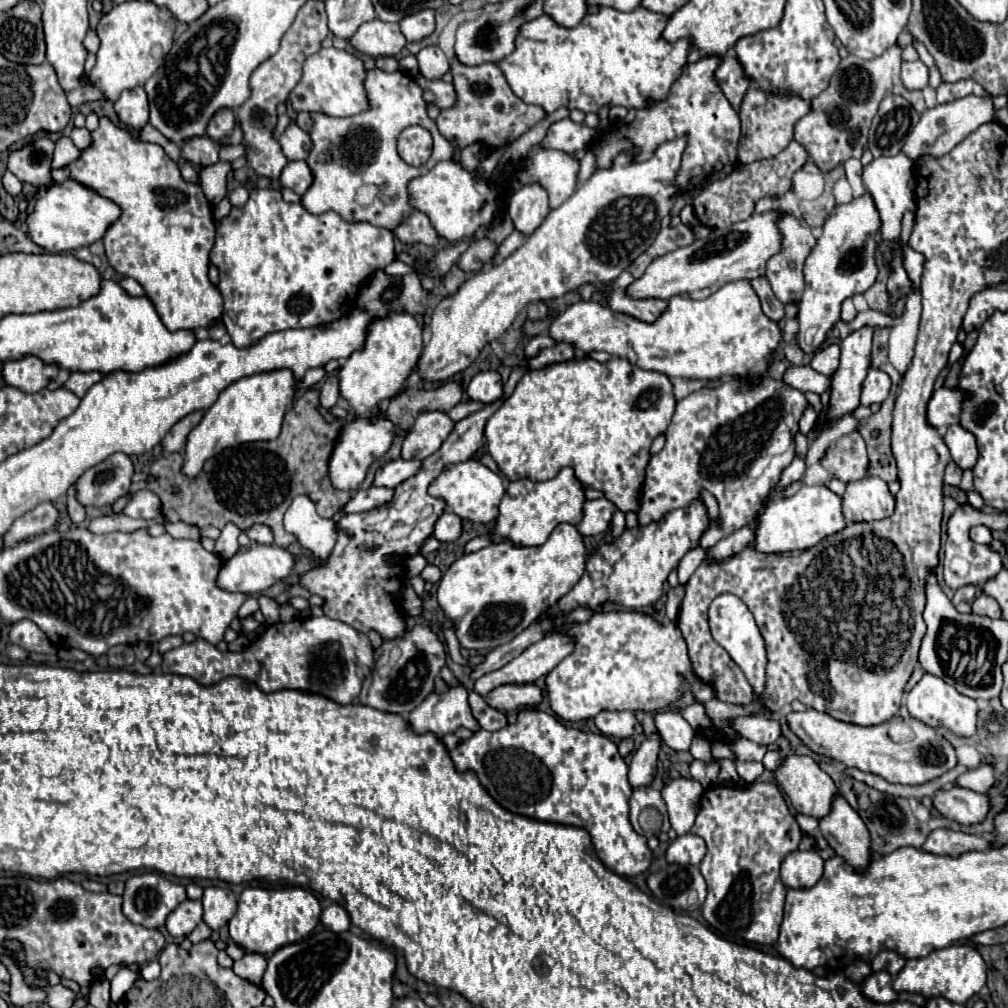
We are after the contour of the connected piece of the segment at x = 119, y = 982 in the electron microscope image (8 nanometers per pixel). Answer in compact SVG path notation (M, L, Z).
M122 967L116 977L112 979L112 1003L118 1003L122 999L122 995L132 987L132 983L136 981L136 971L130 967Z

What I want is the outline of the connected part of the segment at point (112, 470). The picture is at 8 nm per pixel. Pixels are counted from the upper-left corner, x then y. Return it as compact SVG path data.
M114 453L106 461L94 465L74 483L76 499L84 507L110 507L130 489L134 465L128 455Z

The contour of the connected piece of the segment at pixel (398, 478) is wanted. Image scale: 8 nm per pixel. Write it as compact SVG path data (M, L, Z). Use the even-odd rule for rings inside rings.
M404 459L388 461L376 471L374 485L376 487L390 487L390 489L394 489L402 481L406 481L408 477L418 473L418 469L420 469L420 461L404 461Z

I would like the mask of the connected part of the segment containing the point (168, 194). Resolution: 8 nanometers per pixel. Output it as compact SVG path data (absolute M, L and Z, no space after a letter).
M100 117L100 125L98 125L90 135L92 135L92 143L90 143L86 149L80 151L80 157L78 157L76 161L72 161L72 163L68 165L68 169L70 169L70 179L78 181L80 185L86 185L86 187L94 189L98 195L114 201L114 203L122 209L120 217L106 229L104 239L102 239L102 241L104 241L104 249L106 249L108 263L112 265L112 269L114 269L116 273L120 273L120 275L124 275L124 277L132 277L132 279L136 279L136 281L144 287L146 297L150 297L150 301L154 301L154 307L158 309L158 315L160 315L162 323L164 323L170 331L180 331L180 329L188 329L188 331L194 331L194 329L210 329L216 321L222 319L222 295L218 293L218 289L216 289L216 287L210 283L210 279L208 279L208 253L210 253L210 249L212 249L212 245L214 245L214 231L216 231L216 227L214 227L214 219L212 219L212 207L210 207L210 203L206 201L202 189L200 189L196 183L186 183L186 181L182 179L178 165L164 153L164 149L162 149L160 145L148 143L148 141L140 141L138 133L132 133L132 131L128 131L128 129L122 129L122 127L114 125L108 117Z

